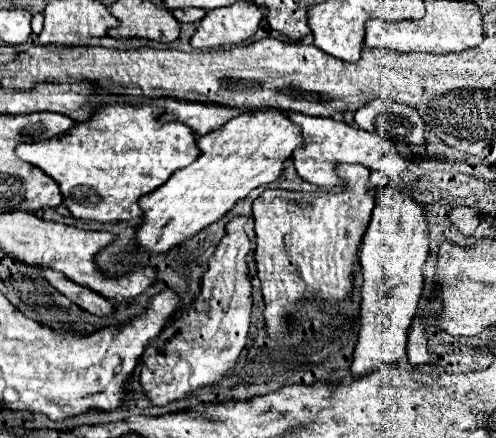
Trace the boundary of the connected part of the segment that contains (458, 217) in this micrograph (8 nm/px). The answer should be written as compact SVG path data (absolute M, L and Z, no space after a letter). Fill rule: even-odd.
M455 208L449 218L465 234L471 234L475 230L475 226L479 224L477 210L473 210L473 208Z

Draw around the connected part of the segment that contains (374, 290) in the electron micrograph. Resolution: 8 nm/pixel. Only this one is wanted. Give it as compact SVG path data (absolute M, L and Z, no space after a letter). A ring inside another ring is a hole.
M379 188L375 212L359 250L363 302L359 342L355 346L351 364L353 380L379 368L395 366L395 362L407 358L409 326L415 312L419 312L419 302L423 298L423 266L429 254L429 222L423 206L397 188Z

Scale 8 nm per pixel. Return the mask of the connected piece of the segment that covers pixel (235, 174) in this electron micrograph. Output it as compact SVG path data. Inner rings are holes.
M275 110L245 112L201 136L197 142L199 158L187 168L173 172L163 186L139 198L143 216L135 230L137 252L165 254L173 246L193 238L197 232L217 222L253 188L277 180L283 172L283 162L301 144L299 128L283 112Z

